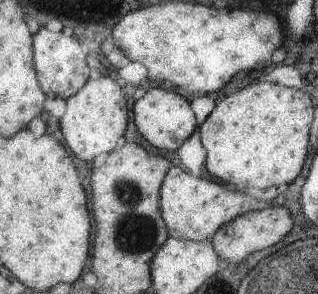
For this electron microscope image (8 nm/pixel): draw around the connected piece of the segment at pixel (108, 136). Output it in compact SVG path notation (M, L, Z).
M110 77L88 81L69 98L65 114L59 119L65 144L79 160L91 161L98 154L108 154L115 148L116 139L123 136L127 120L125 98L119 85Z

